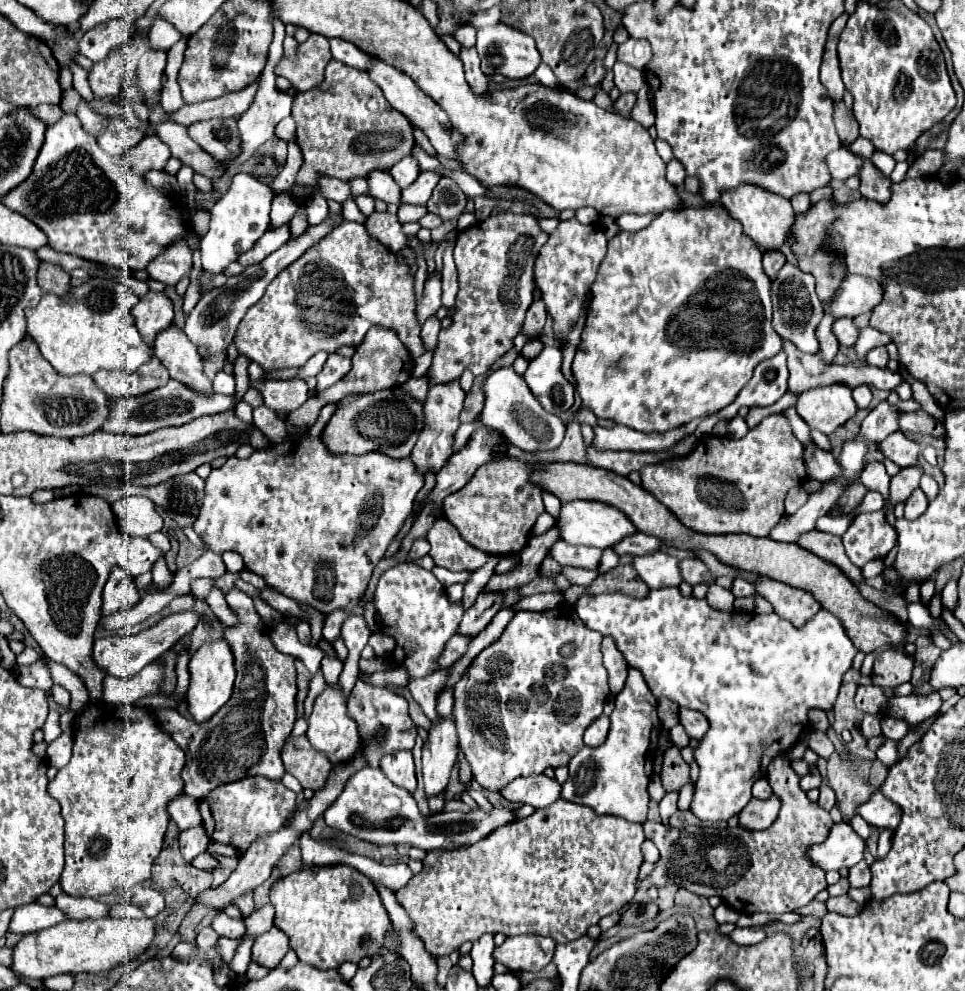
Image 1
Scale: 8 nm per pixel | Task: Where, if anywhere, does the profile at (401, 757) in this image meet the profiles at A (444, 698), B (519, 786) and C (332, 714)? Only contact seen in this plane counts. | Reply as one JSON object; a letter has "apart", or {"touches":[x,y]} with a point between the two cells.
{"A":"apart","B":"apart","C":"apart"}

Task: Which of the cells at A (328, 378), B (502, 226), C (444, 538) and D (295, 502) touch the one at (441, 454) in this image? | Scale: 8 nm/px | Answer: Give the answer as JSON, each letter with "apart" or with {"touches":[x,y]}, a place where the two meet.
{"A":"apart","B":{"touches":[445,383]},"C":"apart","D":{"touches":[416,465]}}

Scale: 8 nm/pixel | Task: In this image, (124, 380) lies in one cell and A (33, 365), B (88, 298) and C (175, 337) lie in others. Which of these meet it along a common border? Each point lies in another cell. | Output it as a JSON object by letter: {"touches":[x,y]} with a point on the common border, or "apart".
{"A":{"touches":[101,388]},"B":{"touches":[124,370]},"C":{"touches":[163,365]}}

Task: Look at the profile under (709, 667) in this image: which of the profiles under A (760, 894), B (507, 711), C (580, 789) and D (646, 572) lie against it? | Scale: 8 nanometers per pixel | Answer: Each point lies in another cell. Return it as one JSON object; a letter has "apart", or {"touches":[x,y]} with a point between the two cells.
{"A":{"touches":[772,760]},"B":{"touches":[589,628]},"C":{"touches":[645,681]},"D":{"touches":[664,587]}}

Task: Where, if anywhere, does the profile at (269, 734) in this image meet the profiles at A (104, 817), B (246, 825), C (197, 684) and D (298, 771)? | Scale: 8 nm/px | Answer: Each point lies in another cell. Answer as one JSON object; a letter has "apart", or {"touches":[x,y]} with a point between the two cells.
{"A":{"touches":[179,746]},"B":{"touches":[239,779]},"C":{"touches":[232,686]},"D":{"touches":[280,753]}}

